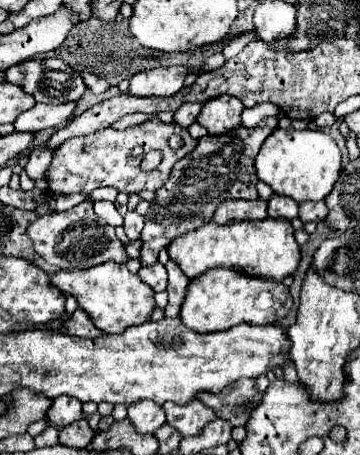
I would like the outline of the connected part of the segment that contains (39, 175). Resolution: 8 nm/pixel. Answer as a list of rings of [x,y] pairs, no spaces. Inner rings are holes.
[[[36,149],[36,151],[32,151],[32,155],[30,155],[30,161],[26,163],[26,167],[24,167],[24,171],[28,173],[28,177],[30,179],[34,179],[34,181],[38,181],[38,179],[44,179],[44,175],[46,175],[46,167],[50,165],[50,159],[52,159],[52,151],[50,149]]]

